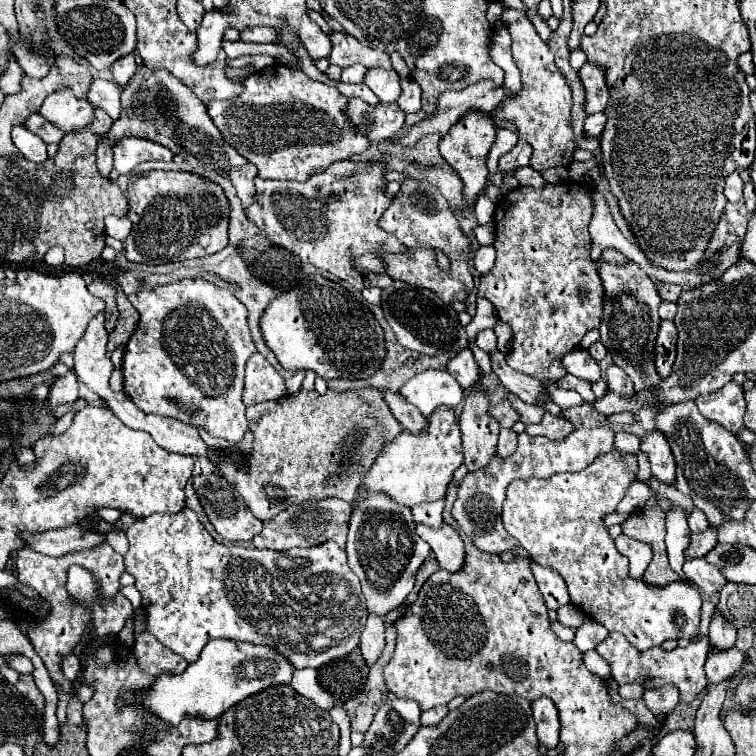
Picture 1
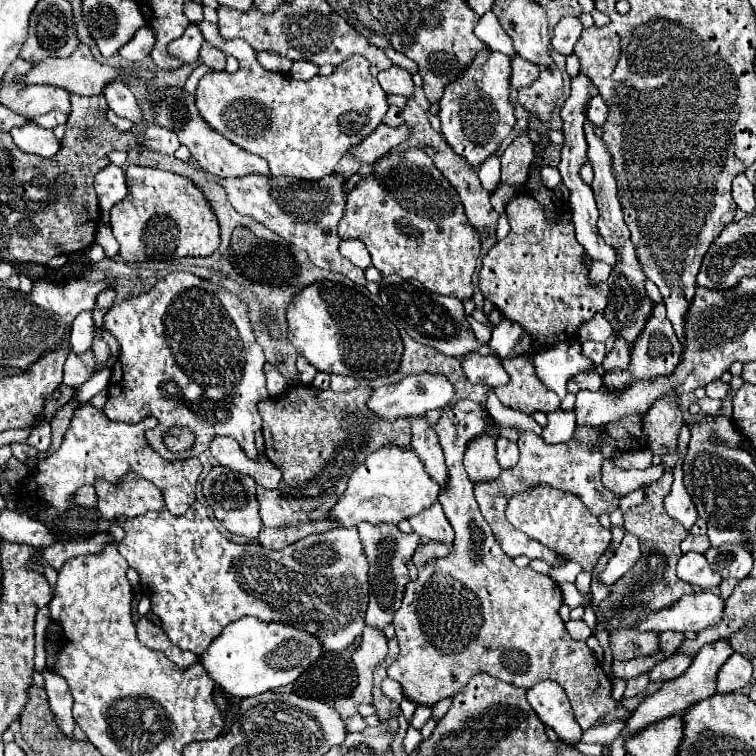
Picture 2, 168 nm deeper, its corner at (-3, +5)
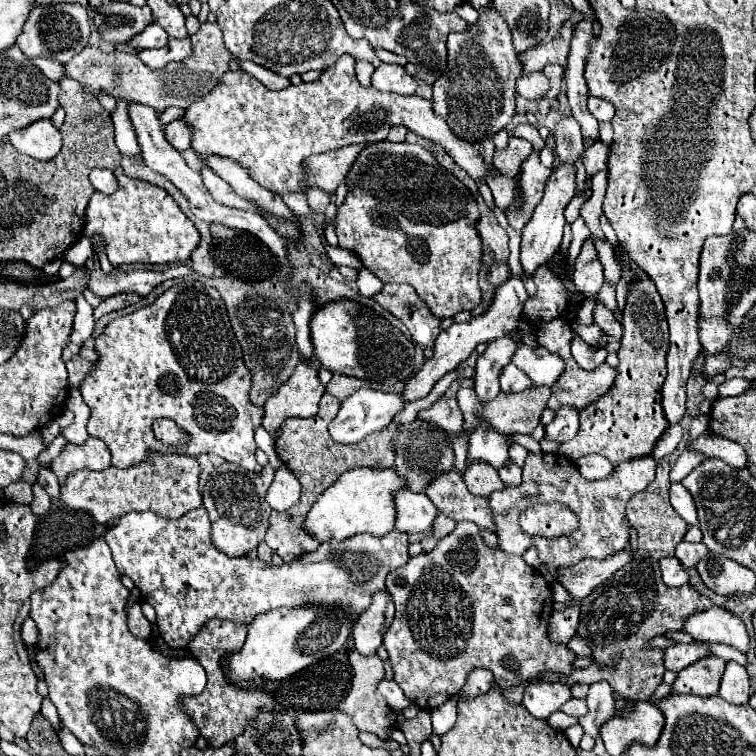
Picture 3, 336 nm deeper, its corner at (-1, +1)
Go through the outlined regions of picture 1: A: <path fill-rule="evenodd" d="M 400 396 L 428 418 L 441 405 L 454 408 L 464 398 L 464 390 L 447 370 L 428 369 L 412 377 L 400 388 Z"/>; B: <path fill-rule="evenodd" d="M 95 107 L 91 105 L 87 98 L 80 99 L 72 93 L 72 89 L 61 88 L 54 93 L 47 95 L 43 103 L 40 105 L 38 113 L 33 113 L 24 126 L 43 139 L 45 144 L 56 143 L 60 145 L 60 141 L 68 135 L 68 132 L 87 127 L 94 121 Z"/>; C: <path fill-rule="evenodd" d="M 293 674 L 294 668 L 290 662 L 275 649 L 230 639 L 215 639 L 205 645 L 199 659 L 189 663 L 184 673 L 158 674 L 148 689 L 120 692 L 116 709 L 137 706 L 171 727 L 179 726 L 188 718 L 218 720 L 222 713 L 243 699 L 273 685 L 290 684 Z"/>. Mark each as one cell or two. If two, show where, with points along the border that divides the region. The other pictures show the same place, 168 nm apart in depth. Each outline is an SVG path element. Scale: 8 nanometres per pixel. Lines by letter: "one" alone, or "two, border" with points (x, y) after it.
A: one
B: two, border (38, 111), (53, 124), (67, 132)
C: one

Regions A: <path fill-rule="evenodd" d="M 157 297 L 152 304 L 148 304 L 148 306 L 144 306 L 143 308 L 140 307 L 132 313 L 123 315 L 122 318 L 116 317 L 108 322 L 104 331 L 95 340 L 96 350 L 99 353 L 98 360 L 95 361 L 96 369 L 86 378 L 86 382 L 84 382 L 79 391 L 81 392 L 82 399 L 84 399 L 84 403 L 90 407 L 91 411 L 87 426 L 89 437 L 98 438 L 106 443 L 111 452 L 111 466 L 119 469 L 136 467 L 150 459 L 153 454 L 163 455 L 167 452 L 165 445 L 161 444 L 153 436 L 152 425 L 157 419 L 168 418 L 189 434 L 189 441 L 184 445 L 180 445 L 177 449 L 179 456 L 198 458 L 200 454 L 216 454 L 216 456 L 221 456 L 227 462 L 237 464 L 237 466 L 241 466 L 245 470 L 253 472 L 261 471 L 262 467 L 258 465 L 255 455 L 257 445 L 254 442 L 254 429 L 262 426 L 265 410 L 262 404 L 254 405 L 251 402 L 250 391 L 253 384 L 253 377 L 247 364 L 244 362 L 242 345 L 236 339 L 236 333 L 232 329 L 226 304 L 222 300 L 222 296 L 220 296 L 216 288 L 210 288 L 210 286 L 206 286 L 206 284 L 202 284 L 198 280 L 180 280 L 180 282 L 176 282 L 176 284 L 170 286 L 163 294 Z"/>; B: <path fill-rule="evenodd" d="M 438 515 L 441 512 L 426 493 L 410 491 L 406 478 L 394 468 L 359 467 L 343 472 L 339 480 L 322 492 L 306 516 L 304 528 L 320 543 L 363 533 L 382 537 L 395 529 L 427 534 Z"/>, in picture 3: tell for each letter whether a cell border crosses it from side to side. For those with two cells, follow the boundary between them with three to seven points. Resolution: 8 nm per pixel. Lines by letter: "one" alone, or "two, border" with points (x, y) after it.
A: one
B: two, border (407, 489), (405, 487), (401, 488), (394, 498), (395, 528)

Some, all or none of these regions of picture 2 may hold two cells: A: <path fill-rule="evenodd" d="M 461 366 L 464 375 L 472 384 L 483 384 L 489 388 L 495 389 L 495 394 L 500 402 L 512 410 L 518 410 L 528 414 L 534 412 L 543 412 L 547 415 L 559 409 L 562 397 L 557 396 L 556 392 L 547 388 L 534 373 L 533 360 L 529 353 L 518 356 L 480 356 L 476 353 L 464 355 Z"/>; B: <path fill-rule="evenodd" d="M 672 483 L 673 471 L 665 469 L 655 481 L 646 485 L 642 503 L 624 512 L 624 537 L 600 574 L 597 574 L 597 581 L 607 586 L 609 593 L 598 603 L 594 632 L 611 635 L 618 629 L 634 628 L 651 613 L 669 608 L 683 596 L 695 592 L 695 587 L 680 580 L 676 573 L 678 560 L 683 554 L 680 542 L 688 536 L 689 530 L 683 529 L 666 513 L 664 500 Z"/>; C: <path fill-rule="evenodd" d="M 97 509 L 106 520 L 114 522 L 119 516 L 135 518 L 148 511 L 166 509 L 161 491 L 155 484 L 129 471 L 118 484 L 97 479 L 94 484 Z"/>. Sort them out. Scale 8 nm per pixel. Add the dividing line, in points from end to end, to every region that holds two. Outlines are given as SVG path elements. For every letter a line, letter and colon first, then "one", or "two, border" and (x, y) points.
A: two, border (502, 358), (501, 364), (509, 376), (509, 380), (504, 385), (499, 385), (495, 389)
B: two, border (625, 532), (633, 533), (637, 537), (640, 555), (631, 568), (608, 587)
C: one

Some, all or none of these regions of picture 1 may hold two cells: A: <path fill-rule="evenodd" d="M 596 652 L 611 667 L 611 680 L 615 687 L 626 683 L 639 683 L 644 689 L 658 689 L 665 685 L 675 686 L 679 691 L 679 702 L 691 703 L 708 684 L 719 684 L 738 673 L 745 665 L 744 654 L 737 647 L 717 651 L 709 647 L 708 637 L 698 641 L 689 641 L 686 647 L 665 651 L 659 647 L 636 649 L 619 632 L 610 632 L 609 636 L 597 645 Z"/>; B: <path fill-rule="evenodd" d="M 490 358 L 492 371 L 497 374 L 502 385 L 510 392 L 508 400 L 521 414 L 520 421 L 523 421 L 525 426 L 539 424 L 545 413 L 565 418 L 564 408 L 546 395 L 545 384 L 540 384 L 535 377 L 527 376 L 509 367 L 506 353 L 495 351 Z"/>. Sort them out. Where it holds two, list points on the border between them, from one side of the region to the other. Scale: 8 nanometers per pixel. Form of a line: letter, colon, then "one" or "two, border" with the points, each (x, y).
A: two, border (709, 647), (703, 665), (703, 671), (706, 674), (706, 681), (708, 683)
B: two, border (509, 393), (514, 393), (527, 404), (539, 406), (546, 412)

